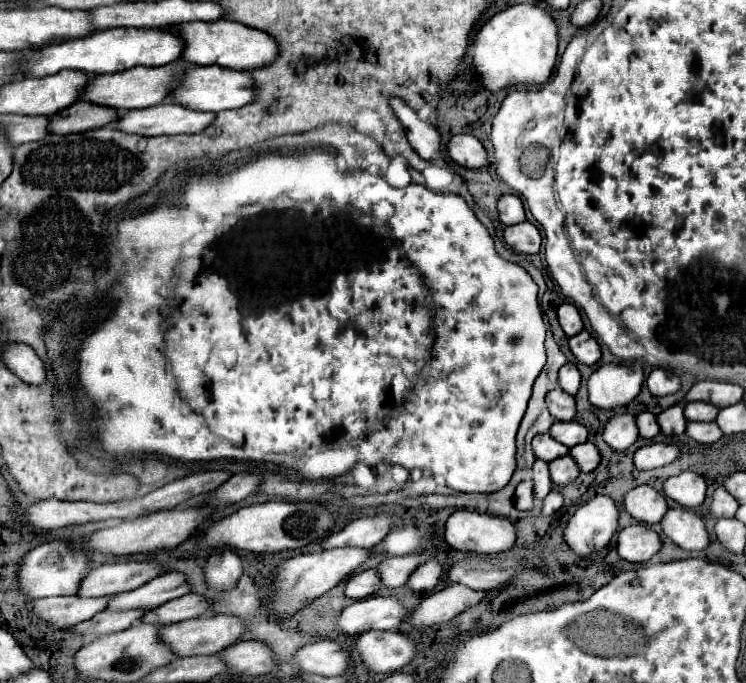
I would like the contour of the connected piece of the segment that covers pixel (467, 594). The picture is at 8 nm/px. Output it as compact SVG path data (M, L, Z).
M464 585L444 587L442 591L436 591L430 597L422 599L420 605L408 615L406 623L420 629L420 627L430 627L430 625L450 621L458 613L480 603L482 597L484 597L484 591L474 591Z

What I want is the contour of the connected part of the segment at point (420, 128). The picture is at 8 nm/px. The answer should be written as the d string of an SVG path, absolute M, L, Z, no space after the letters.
M390 97L390 107L394 109L402 127L406 129L406 137L412 149L422 159L434 159L440 151L440 133L436 131L436 127L432 123L422 121L418 113L398 97Z

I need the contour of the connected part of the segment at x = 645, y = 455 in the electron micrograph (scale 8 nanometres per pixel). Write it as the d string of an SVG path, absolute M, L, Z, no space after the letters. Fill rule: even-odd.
M666 443L644 445L634 453L634 467L636 469L664 467L664 465L676 461L678 455L680 455L680 449L676 445L666 445Z

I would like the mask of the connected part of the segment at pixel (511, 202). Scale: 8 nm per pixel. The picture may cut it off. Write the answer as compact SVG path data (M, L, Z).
M502 195L498 199L498 213L500 213L500 221L504 225L516 225L526 219L524 205L518 195Z

